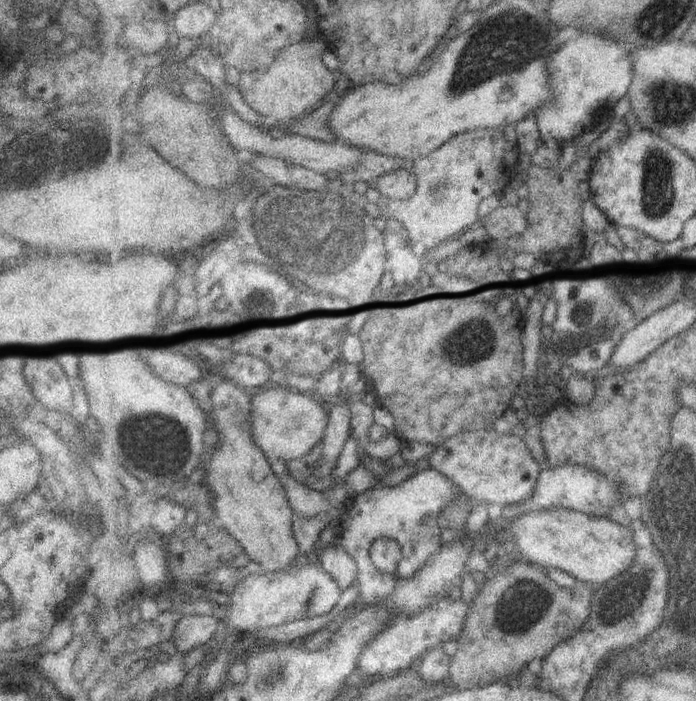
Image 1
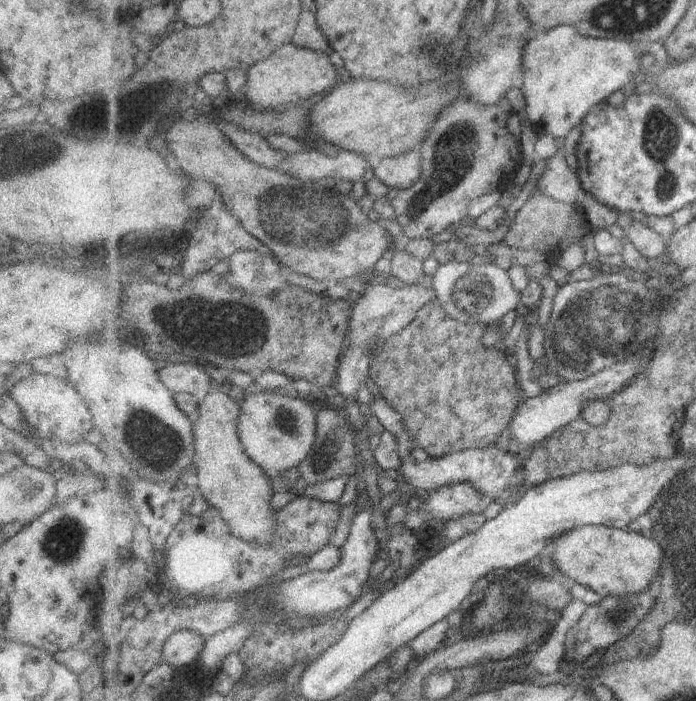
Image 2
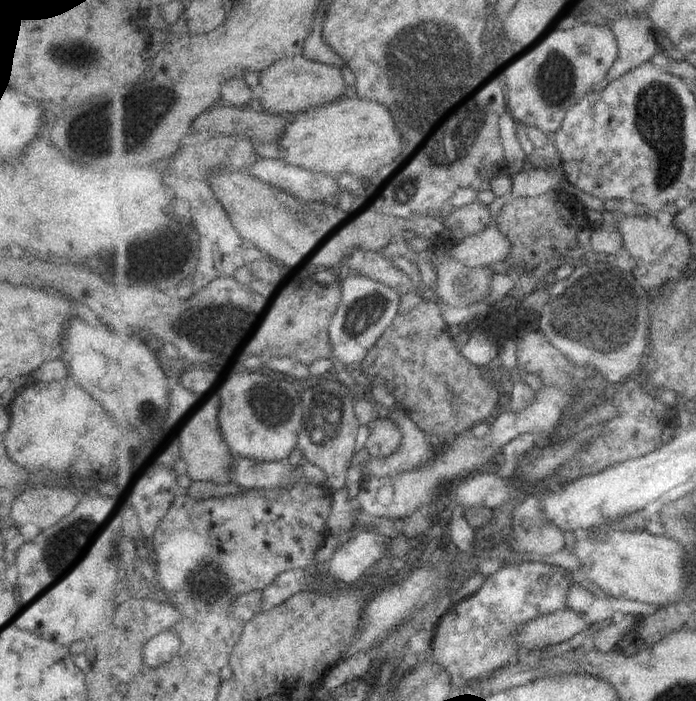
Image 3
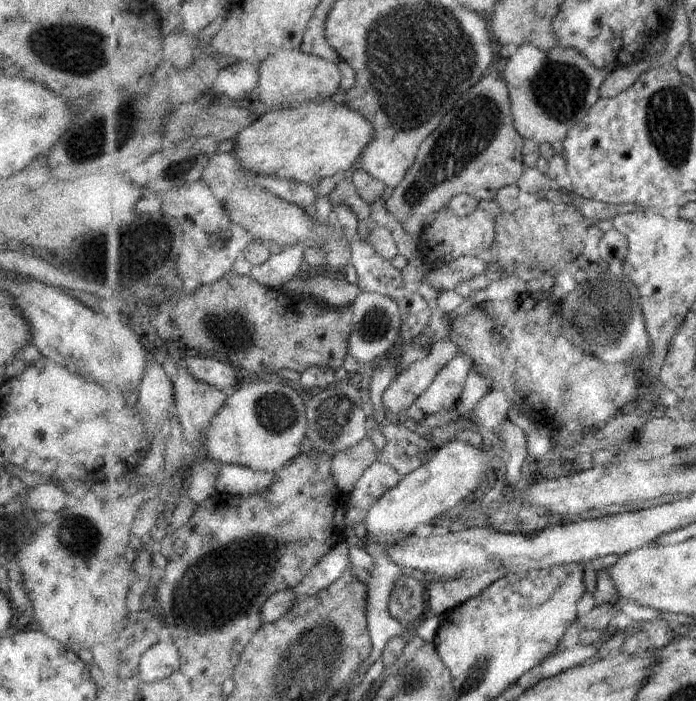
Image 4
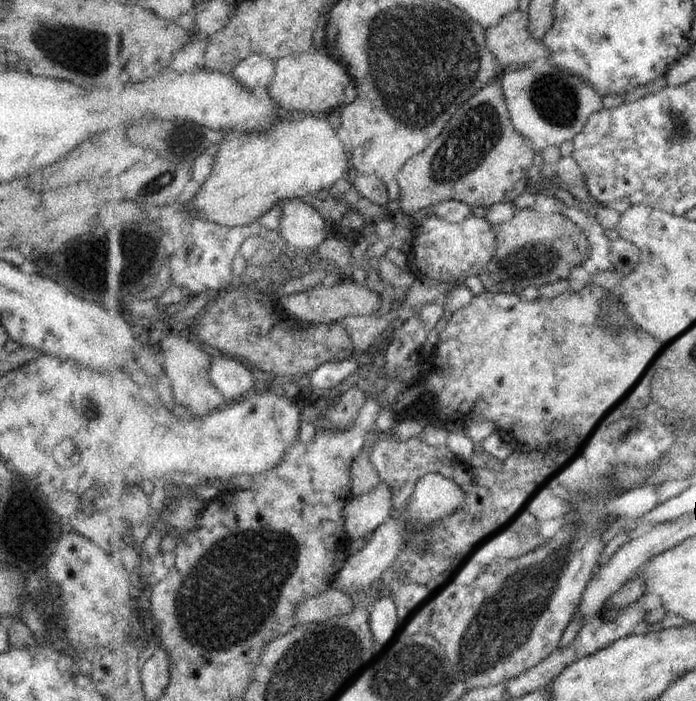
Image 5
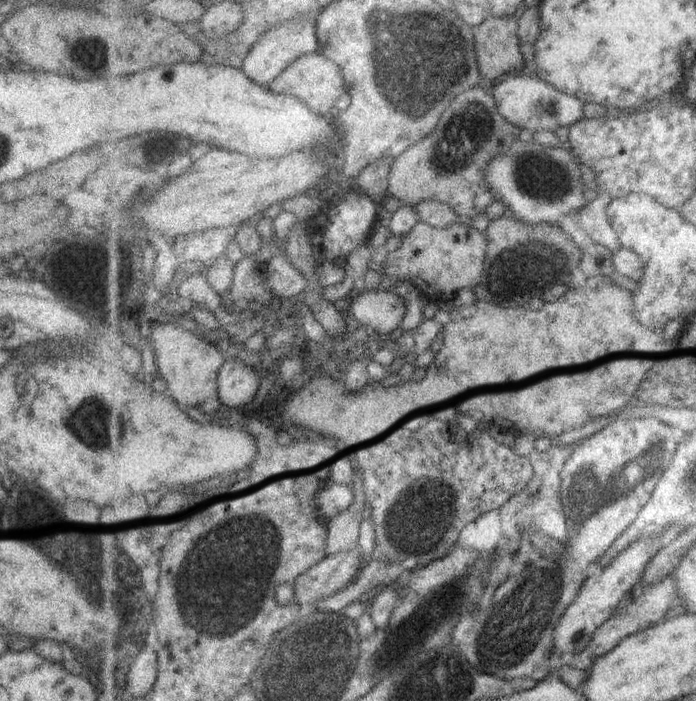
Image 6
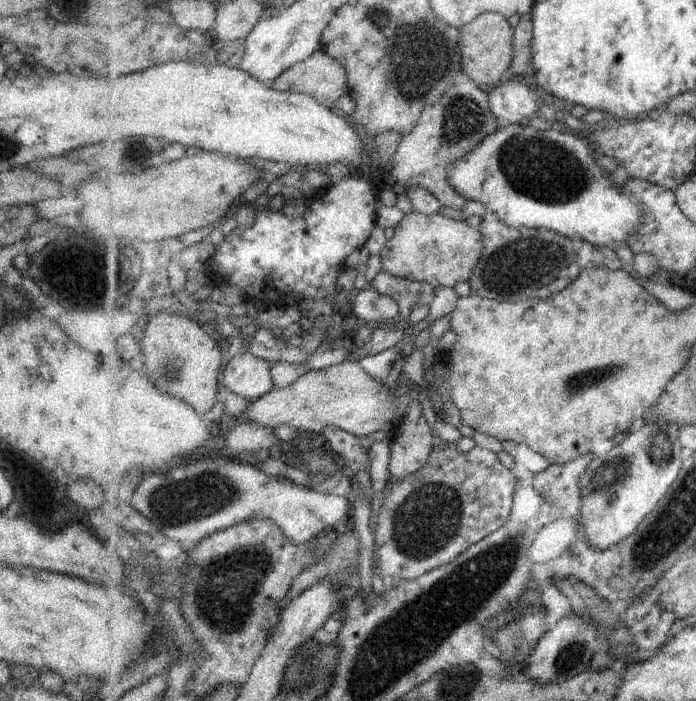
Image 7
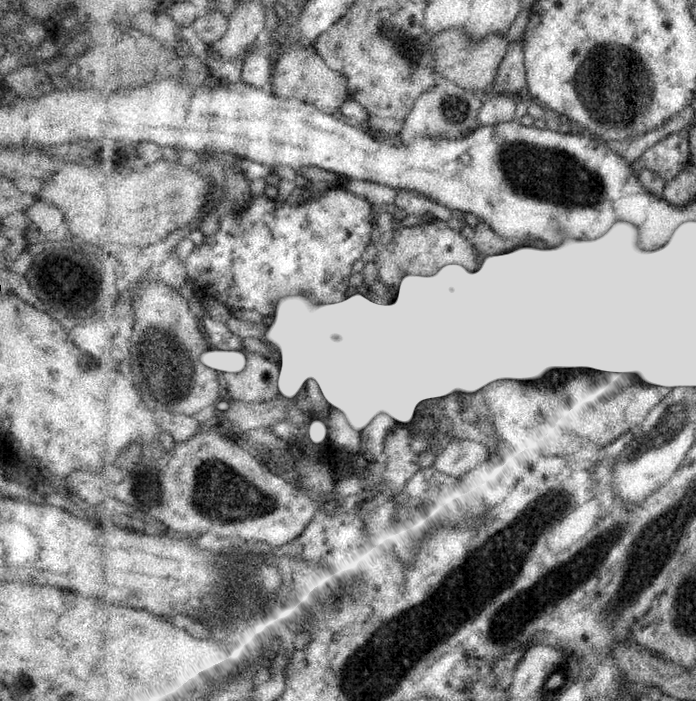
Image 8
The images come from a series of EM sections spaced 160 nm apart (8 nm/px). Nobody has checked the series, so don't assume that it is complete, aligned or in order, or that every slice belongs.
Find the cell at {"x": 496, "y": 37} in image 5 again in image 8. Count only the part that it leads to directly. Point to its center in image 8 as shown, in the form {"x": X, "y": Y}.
{"x": 473, "y": 64}

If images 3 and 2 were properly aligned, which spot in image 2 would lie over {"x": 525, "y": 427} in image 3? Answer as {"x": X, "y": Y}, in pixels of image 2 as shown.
{"x": 532, "y": 433}

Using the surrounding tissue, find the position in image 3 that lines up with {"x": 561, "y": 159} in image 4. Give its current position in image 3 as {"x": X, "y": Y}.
{"x": 552, "y": 151}

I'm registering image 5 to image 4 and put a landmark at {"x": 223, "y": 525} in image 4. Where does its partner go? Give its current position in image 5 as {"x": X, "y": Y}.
{"x": 229, "y": 531}

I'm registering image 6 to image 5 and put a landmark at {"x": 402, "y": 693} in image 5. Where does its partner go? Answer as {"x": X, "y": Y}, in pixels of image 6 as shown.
{"x": 411, "y": 699}

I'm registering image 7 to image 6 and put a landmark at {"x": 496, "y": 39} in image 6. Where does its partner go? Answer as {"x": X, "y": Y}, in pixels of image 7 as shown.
{"x": 495, "y": 35}

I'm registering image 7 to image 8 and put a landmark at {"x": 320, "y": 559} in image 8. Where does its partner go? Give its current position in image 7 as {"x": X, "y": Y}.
{"x": 324, "y": 556}

